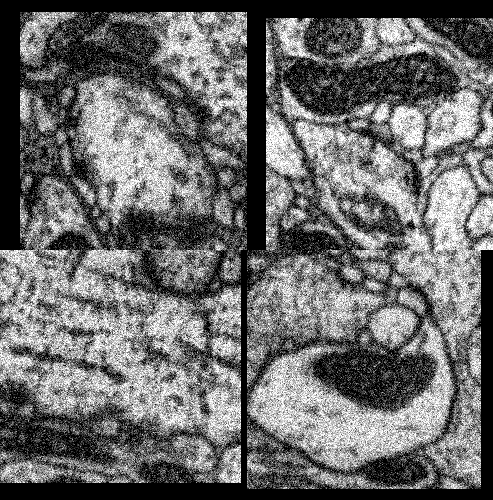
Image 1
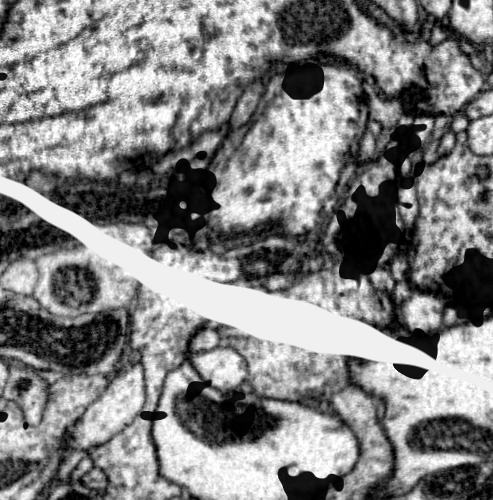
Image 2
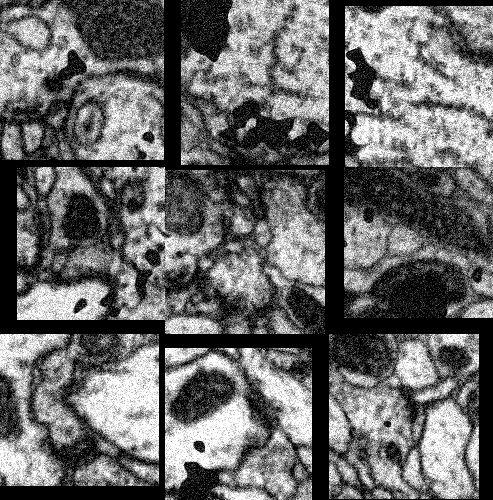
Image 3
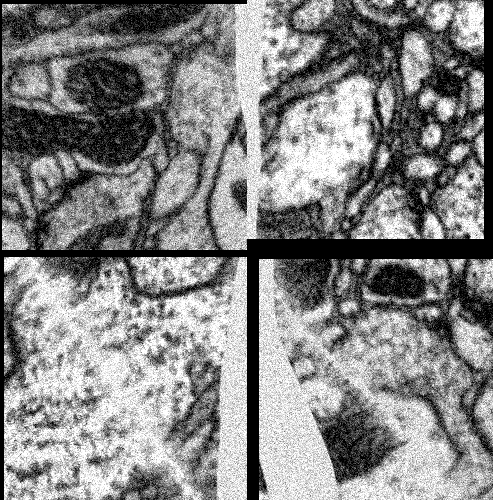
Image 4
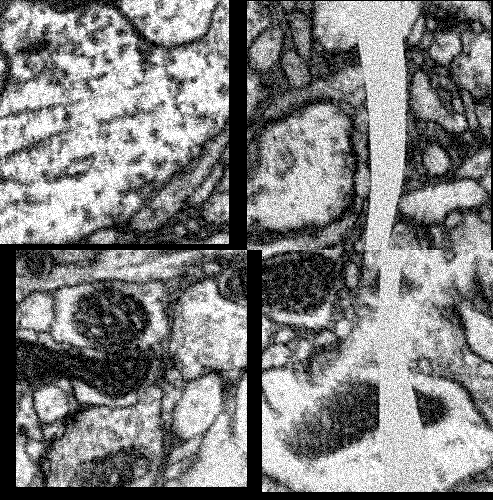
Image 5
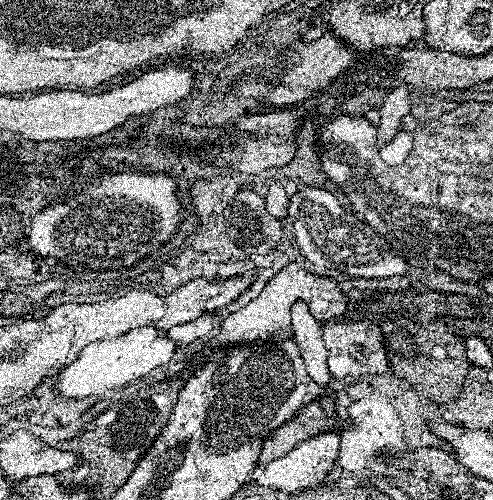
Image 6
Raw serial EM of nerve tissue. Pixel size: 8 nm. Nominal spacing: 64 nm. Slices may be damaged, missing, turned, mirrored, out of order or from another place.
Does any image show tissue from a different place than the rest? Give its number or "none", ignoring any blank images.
6

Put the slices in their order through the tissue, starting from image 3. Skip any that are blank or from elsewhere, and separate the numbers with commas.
3, 2, 1, 4, 5

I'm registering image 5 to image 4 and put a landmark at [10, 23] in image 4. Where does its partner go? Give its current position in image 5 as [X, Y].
[21, 254]

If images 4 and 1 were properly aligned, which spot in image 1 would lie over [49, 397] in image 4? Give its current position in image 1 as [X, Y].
[108, 306]

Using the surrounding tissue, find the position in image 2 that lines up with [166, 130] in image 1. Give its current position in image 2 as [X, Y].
[268, 108]

